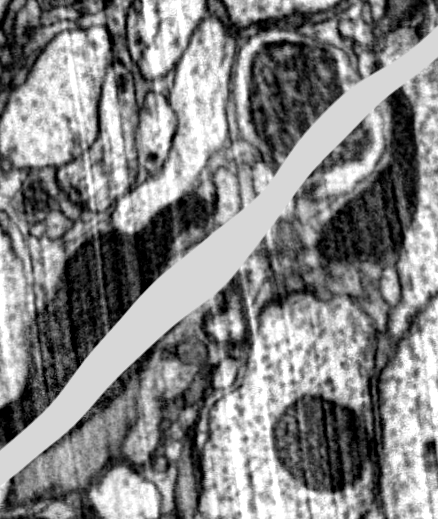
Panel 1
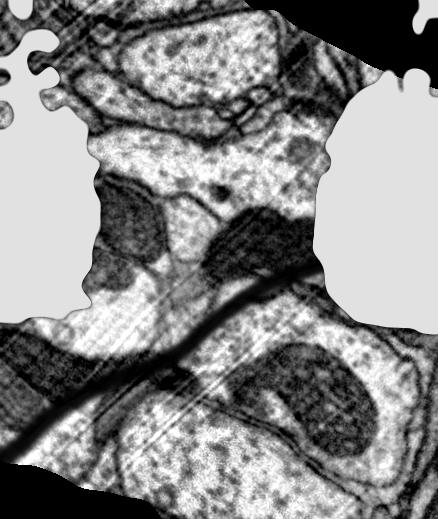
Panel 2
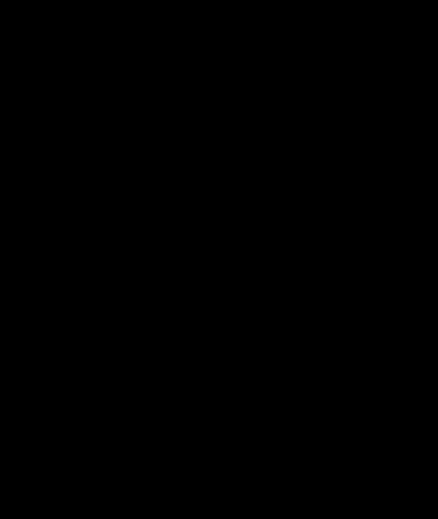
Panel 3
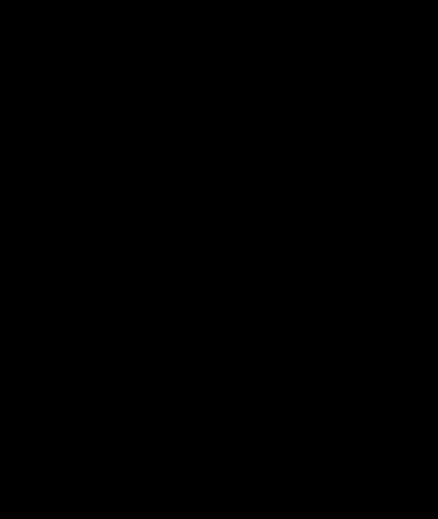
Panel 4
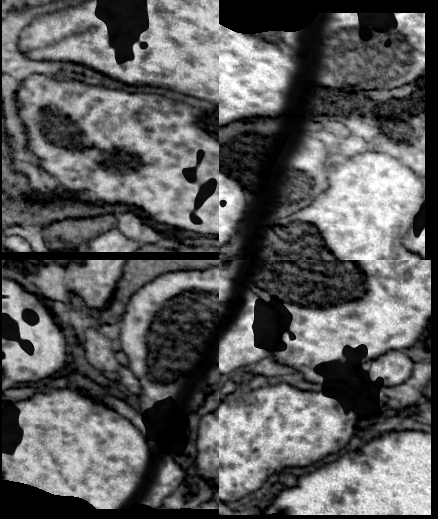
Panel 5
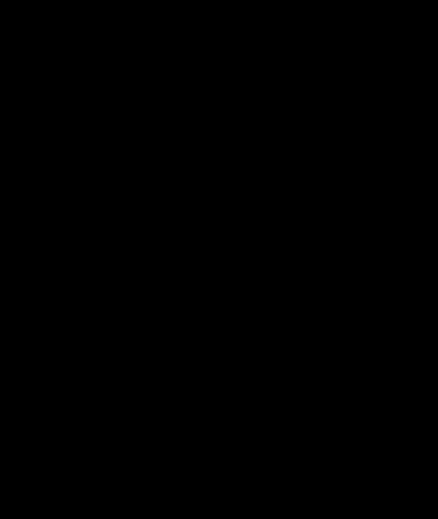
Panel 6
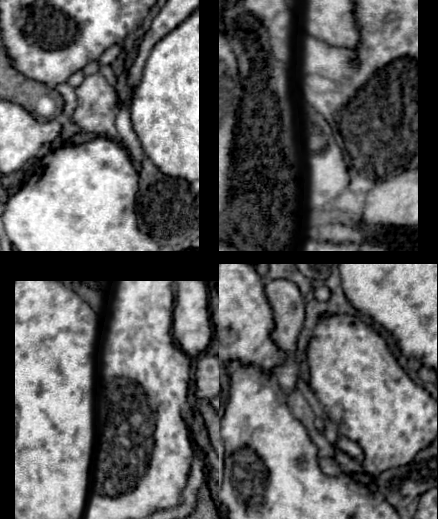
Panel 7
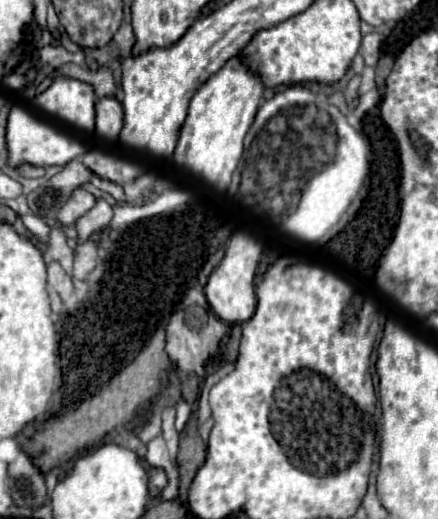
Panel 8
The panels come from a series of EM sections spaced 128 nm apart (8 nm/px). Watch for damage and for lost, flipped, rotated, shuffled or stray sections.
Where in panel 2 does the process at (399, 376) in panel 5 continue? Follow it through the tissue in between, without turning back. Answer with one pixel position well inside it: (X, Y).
(110, 96)

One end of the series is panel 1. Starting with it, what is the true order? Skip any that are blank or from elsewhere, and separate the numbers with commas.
1, 8, 2, 7, 5

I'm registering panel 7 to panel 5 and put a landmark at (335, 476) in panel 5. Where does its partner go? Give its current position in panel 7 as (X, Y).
(403, 324)

